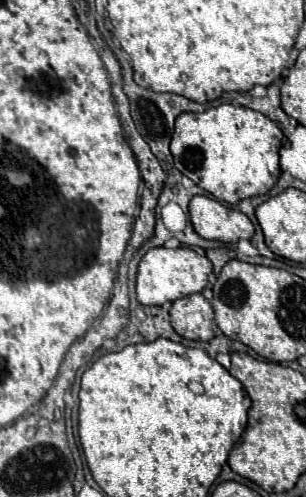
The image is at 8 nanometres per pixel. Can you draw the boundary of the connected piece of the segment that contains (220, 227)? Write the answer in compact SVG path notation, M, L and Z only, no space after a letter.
M195 195L191 199L189 215L195 231L203 239L237 243L239 239L253 237L253 223L247 219L247 215L205 195Z

